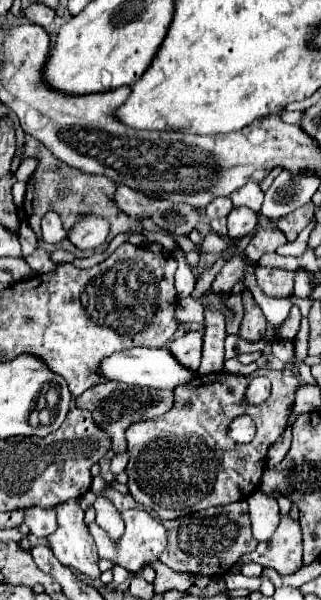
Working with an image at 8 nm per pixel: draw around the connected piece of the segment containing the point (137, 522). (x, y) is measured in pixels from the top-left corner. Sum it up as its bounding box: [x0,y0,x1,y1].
[88,509,168,573]

